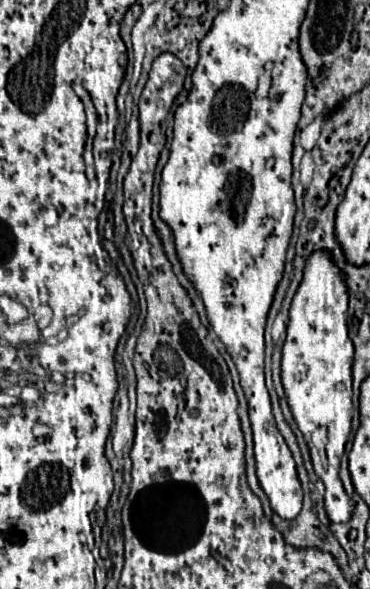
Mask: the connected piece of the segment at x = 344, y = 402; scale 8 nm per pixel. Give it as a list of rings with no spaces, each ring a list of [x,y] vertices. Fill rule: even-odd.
[[[316,252],[316,256],[308,258],[304,280],[290,306],[290,322],[288,322],[288,336],[282,348],[280,378],[290,412],[310,448],[314,472],[326,486],[324,508],[330,522],[348,522],[354,512],[354,504],[346,496],[342,482],[338,478],[340,456],[344,454],[344,444],[352,428],[353,412],[354,348],[352,340],[348,340],[346,310],[348,310],[348,290],[344,288],[344,276],[336,272],[336,268],[332,268],[328,252]]]

